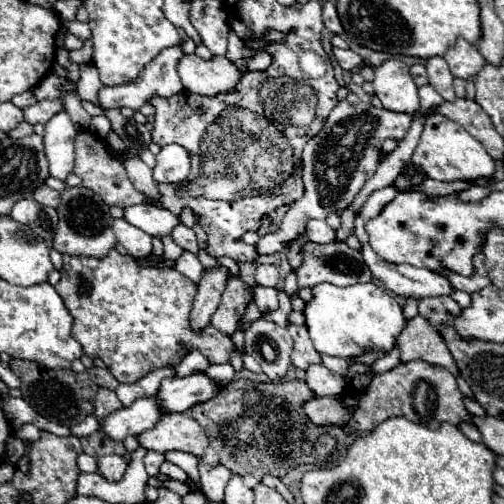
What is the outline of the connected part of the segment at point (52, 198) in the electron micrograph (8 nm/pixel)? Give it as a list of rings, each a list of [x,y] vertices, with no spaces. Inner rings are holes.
[[[41,185],[33,193],[33,197],[35,197],[35,201],[39,201],[43,205],[49,205],[49,207],[59,207],[59,203],[61,203],[61,193],[51,189],[51,187],[47,187],[47,185]]]

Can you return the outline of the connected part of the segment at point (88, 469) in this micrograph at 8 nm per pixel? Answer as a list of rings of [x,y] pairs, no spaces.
[[[85,453],[79,455],[77,465],[79,465],[79,469],[81,469],[83,473],[95,473],[95,471],[97,471],[97,461],[95,461],[95,457],[85,455]]]

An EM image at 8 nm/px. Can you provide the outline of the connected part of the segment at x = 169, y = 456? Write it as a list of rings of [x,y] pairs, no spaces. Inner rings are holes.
[[[169,451],[165,453],[165,459],[177,467],[181,467],[187,475],[189,475],[189,481],[195,485],[195,489],[199,491],[199,471],[197,471],[197,463],[199,459],[191,453],[181,453],[181,451]]]

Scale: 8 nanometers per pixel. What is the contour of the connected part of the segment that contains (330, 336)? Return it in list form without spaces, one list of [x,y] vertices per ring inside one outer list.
[[[331,283],[315,285],[313,297],[305,305],[303,313],[315,349],[319,353],[343,359],[351,359],[373,349],[389,351],[405,327],[403,307],[393,295],[375,283],[357,283],[349,287],[337,287]]]

